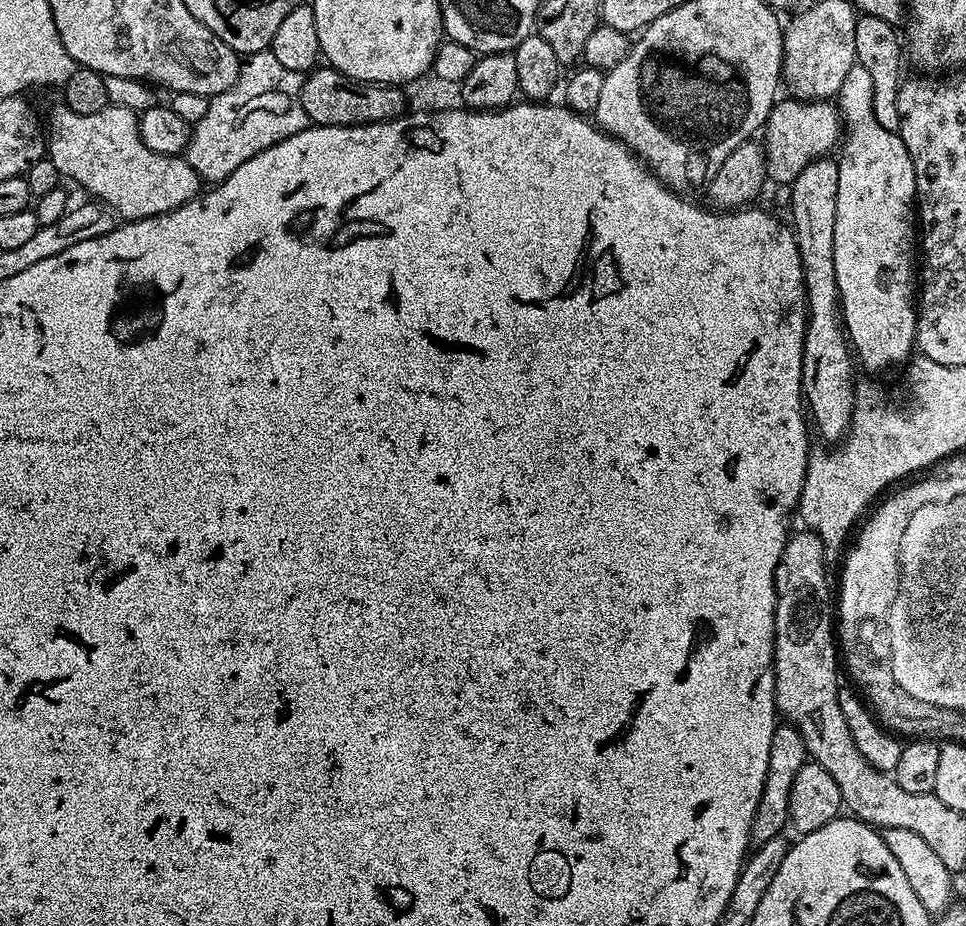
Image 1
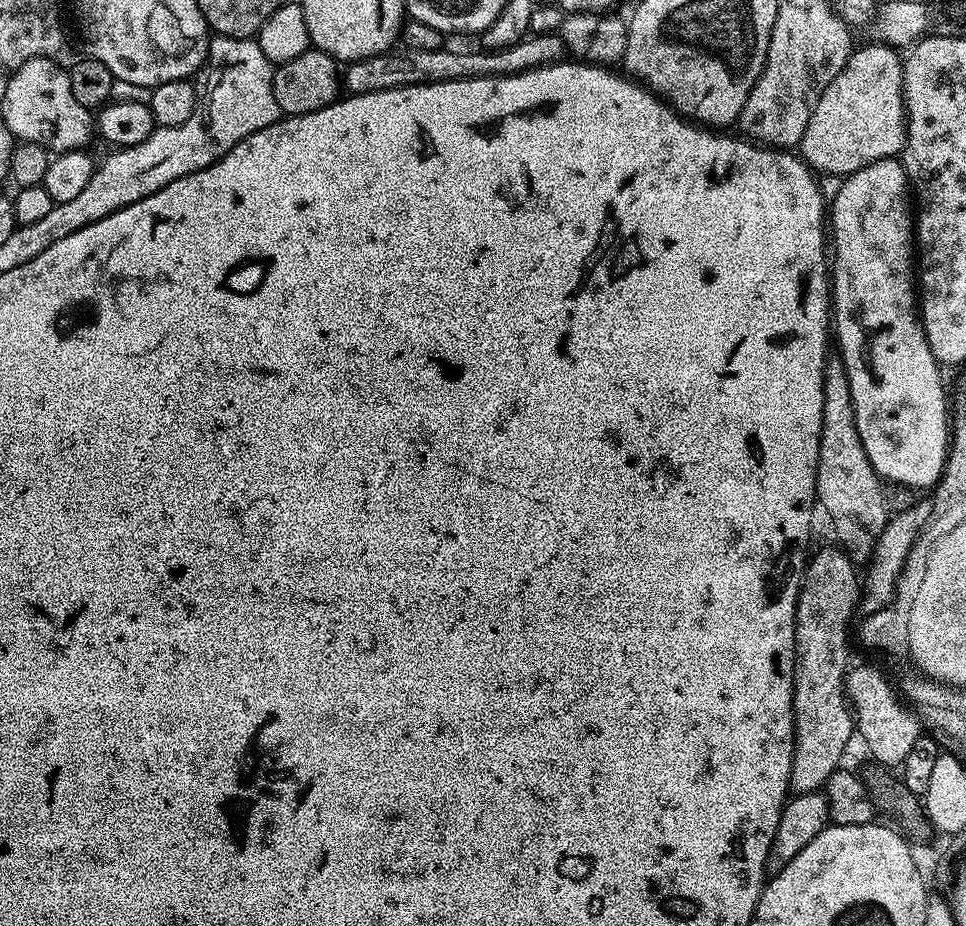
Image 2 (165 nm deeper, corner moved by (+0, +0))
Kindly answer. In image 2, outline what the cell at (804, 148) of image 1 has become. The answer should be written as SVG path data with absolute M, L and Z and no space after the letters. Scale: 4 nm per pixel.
M869 42L865 48L857 47L853 51L852 56L846 62L846 66L842 66L842 70L838 74L838 78L834 78L834 82L830 82L830 86L826 86L826 90L822 94L822 98L815 106L812 107L810 114L810 122L806 126L806 130L802 134L798 145L798 155L808 163L813 173L821 174L825 172L828 176L837 176L843 178L849 176L851 172L862 170L866 166L870 166L879 160L890 160L899 157L904 151L904 138L906 135L906 117L904 114L904 65L902 56L895 47L888 47L885 43Z

